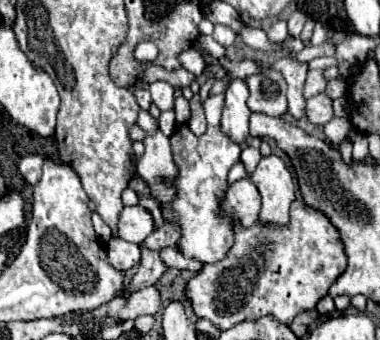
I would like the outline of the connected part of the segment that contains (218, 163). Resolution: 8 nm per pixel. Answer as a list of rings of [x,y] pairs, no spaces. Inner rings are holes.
[[[224,94],[212,96],[204,102],[208,130],[200,138],[194,136],[188,126],[178,126],[176,132],[170,136],[174,160],[180,170],[180,176],[176,182],[178,196],[172,204],[162,208],[164,218],[174,218],[180,222],[180,228],[182,228],[180,252],[186,258],[196,258],[206,264],[220,262],[230,250],[230,246],[234,244],[234,232],[232,232],[230,220],[218,218],[216,214],[222,192],[228,186],[228,170],[240,158],[240,146],[236,142],[230,142],[230,138],[226,138],[226,134],[222,134],[220,130],[222,106],[224,106]]]

